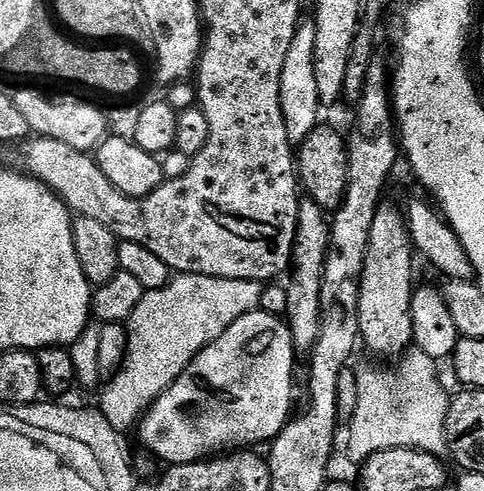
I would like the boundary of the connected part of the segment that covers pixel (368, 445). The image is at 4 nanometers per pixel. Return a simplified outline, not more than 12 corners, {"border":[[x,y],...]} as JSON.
{"border":[[416,348],[356,371],[349,458],[448,455],[451,394]]}

